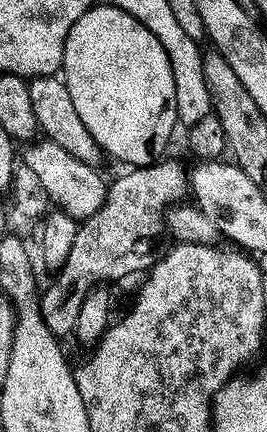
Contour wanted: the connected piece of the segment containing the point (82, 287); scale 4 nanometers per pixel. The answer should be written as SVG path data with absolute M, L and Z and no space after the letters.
M159 161L149 167L131 170L127 179L109 184L102 207L89 218L81 220L68 259L53 276L54 283L40 295L40 310L48 329L56 337L74 335L76 317L84 297L96 286L96 281L124 279L145 274L156 262L152 253L152 238L164 229L164 212L188 191L188 173L178 163Z

